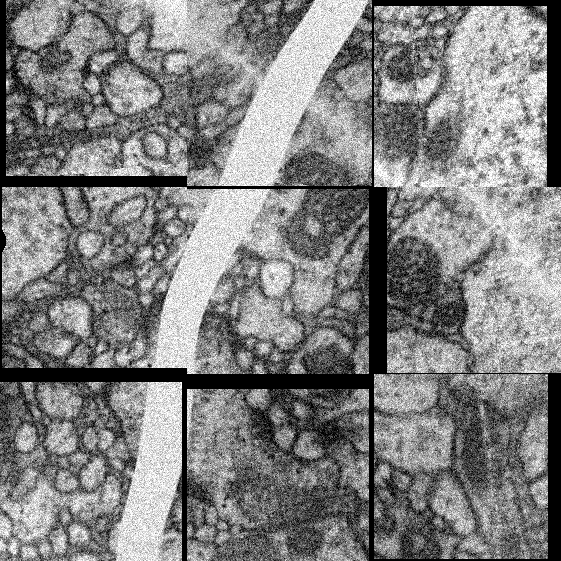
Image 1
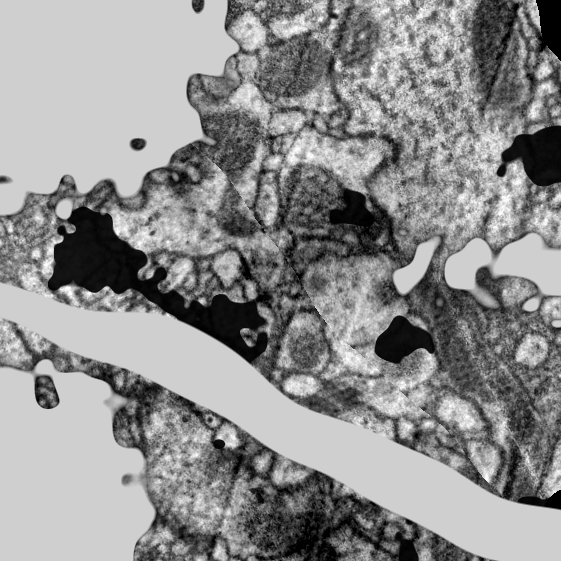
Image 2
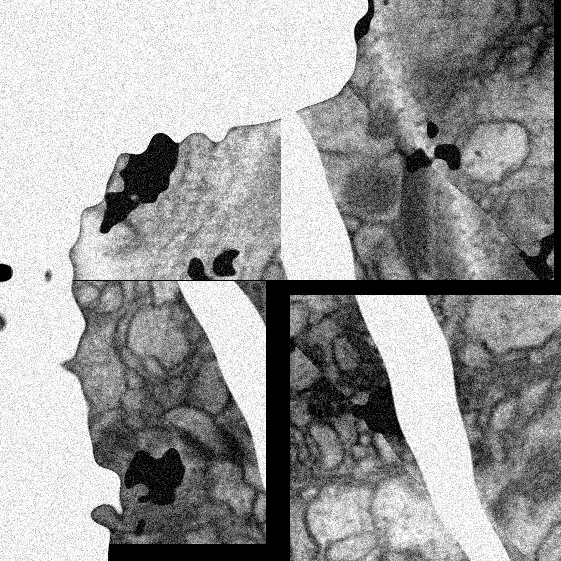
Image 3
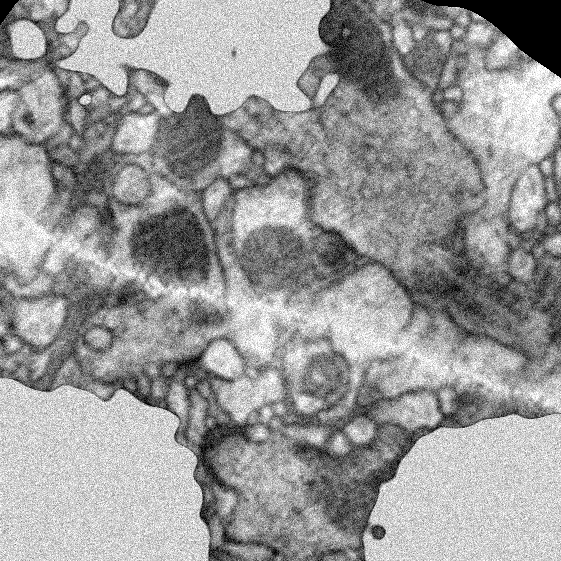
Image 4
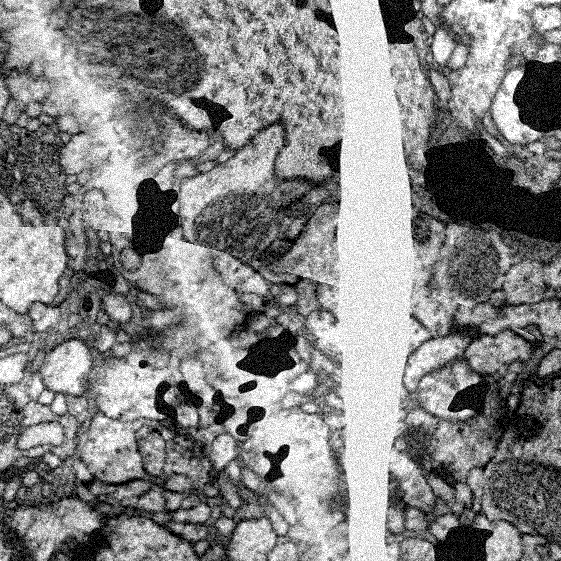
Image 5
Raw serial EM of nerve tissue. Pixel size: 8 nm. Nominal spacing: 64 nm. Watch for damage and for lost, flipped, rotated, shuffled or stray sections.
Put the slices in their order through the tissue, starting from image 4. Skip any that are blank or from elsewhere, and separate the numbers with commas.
4, 1, 2, 3, 5

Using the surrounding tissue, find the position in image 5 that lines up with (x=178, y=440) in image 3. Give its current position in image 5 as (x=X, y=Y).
(x=433, y=381)

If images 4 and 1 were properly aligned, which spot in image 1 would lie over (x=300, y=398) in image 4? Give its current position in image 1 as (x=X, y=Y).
(x=296, y=364)

